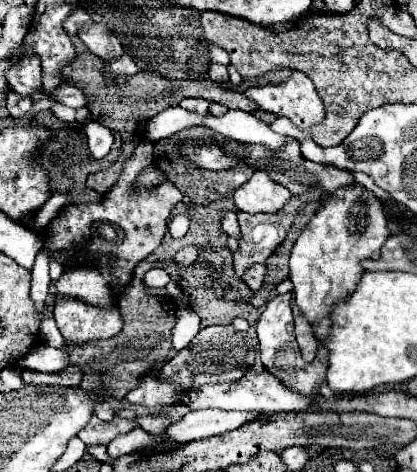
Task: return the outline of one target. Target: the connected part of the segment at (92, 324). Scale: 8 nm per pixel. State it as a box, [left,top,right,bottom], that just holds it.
[53,298,123,342]

